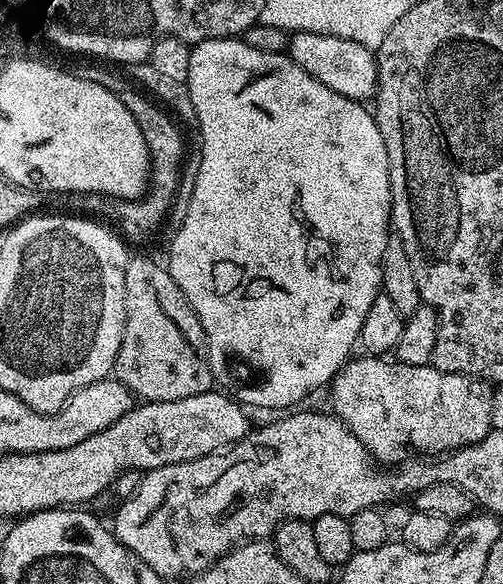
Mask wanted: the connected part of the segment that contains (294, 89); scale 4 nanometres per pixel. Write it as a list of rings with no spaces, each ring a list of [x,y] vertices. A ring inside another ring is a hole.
[[[238,37],[210,38],[194,43],[189,56],[186,86],[191,97],[190,109],[195,110],[199,134],[203,137],[203,155],[199,158],[199,171],[191,186],[187,215],[171,242],[171,259],[165,262],[165,266],[201,320],[205,353],[212,375],[223,374],[223,354],[227,354],[227,350],[239,350],[239,354],[247,354],[247,358],[255,362],[259,386],[242,390],[237,395],[238,401],[247,408],[256,406],[259,410],[287,412],[302,403],[299,401],[303,398],[303,386],[311,390],[319,390],[322,386],[324,389],[343,369],[352,357],[351,349],[359,342],[365,315],[381,292],[383,257],[387,241],[393,236],[389,156],[386,155],[385,140],[375,122],[374,113],[366,110],[362,101],[346,98],[325,88],[321,80],[309,76],[309,72],[305,72],[305,68],[301,68],[298,61],[286,53],[260,52],[258,48],[249,48],[249,44]]]

